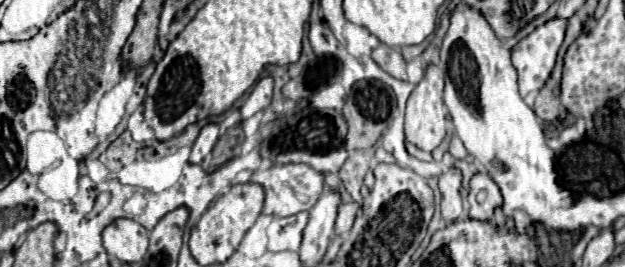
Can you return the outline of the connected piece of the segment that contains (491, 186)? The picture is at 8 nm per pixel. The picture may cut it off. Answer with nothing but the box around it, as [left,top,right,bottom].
[468,170,502,222]

